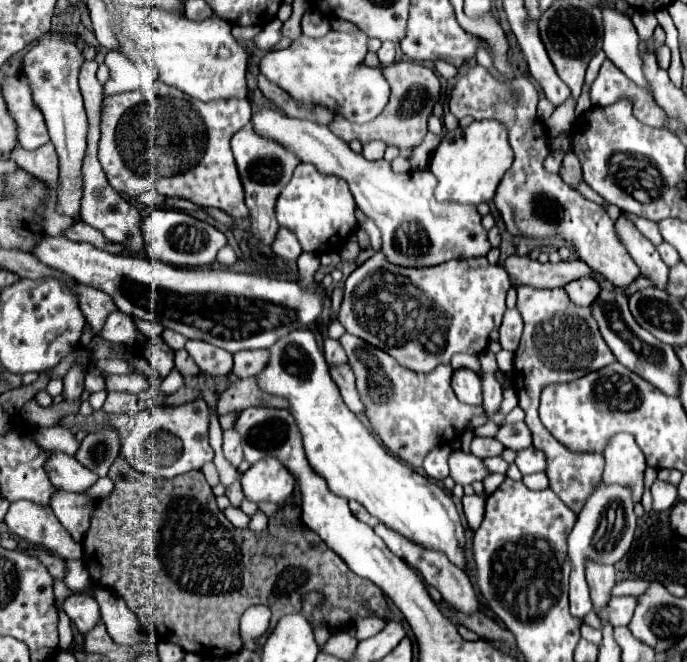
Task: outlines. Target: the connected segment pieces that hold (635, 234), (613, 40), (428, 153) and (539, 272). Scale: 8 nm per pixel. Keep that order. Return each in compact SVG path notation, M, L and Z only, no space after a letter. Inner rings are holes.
M619 216L615 228L617 228L627 252L633 256L635 264L641 268L641 274L647 276L655 284L655 288L667 290L669 266L661 260L657 248L637 228L633 228L633 224L623 216Z
M601 8L603 14L603 50L607 58L639 88L651 92L651 86L643 74L643 58L641 58L641 38L631 22L631 18L619 14L615 8Z
M427 132L425 140L413 148L413 154L409 158L411 162L411 170L427 170L429 166L429 160L435 152L435 148L441 144L443 140L443 134L433 134L433 132Z
M509 256L503 266L519 284L535 288L561 288L577 278L595 278L595 270L581 260L541 264L529 256Z

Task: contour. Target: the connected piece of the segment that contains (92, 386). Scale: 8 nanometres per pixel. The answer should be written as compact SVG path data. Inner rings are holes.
M87 372L85 374L85 392L95 394L95 392L101 392L101 390L105 390L105 378L101 374Z

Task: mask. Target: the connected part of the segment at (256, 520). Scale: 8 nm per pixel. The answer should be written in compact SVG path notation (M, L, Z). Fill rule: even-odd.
M259 510L255 516L251 516L251 522L249 522L249 530L255 532L255 534L265 534L267 532L268 518Z

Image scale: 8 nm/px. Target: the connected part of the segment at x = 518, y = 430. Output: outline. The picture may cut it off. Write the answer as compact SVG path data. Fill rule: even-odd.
M523 422L517 424L501 424L499 432L495 434L495 440L499 440L505 448L511 450L521 450L521 448L529 448L531 446L531 436L529 436L529 428Z

